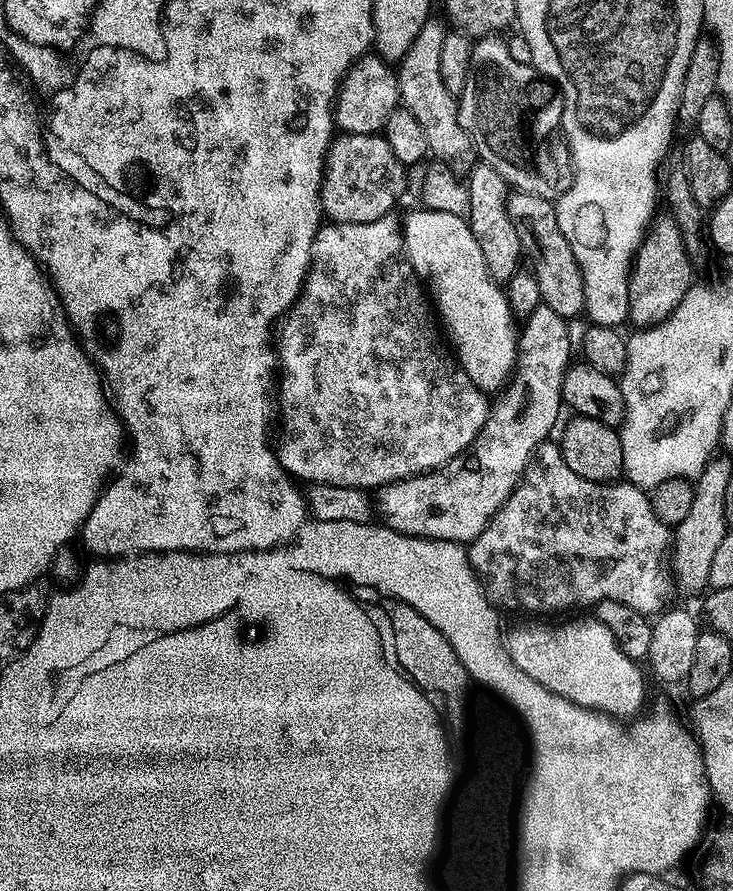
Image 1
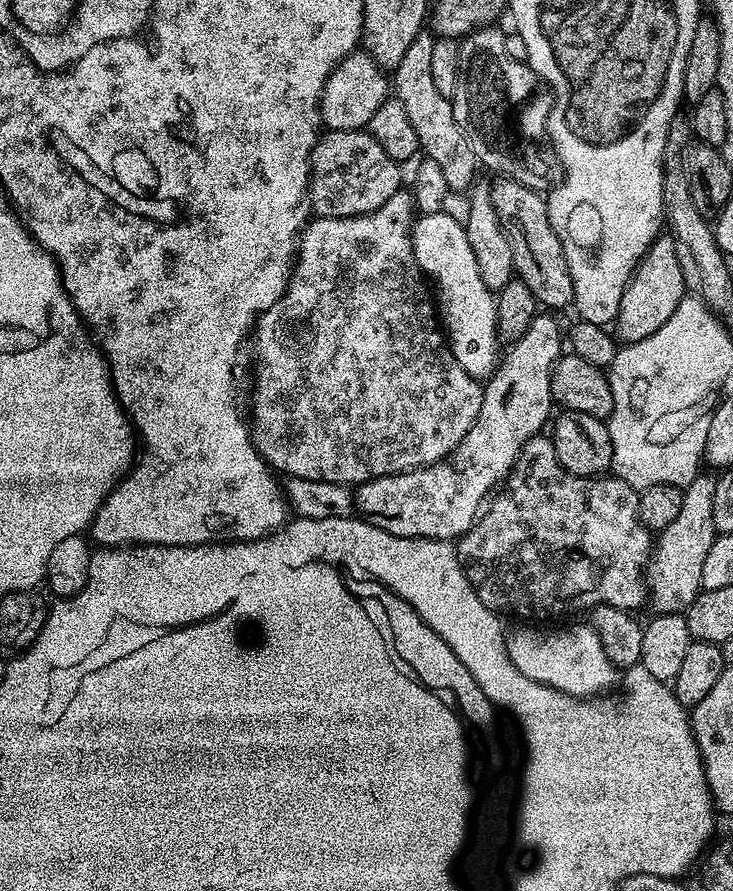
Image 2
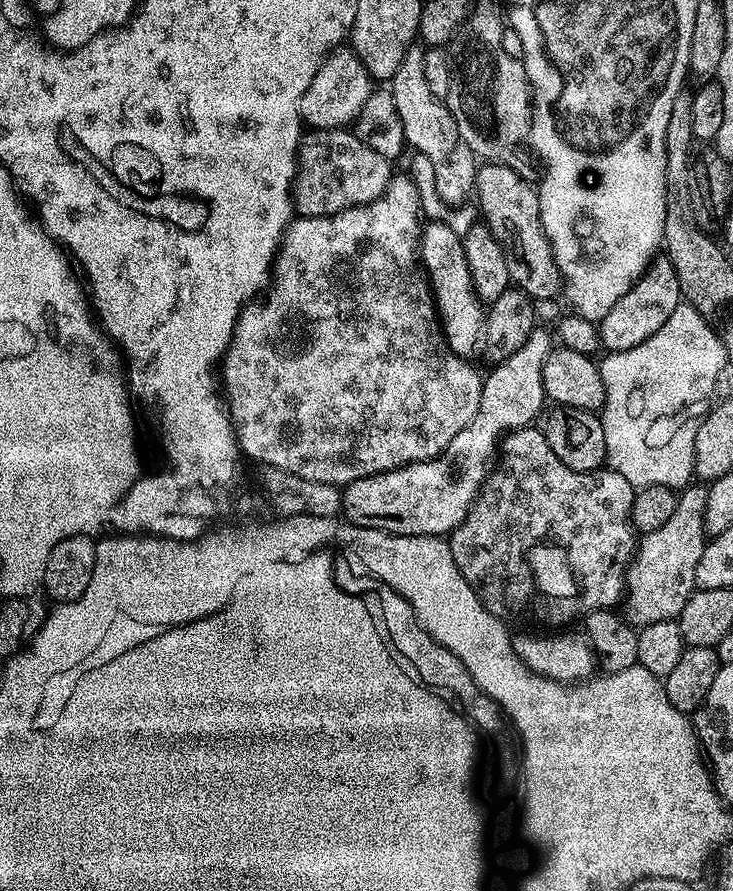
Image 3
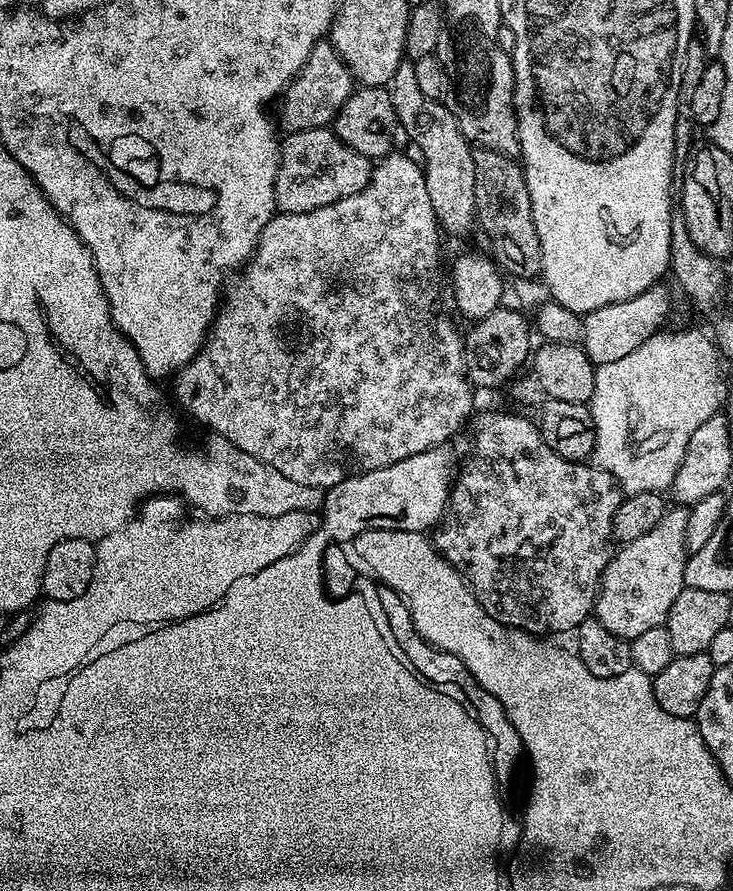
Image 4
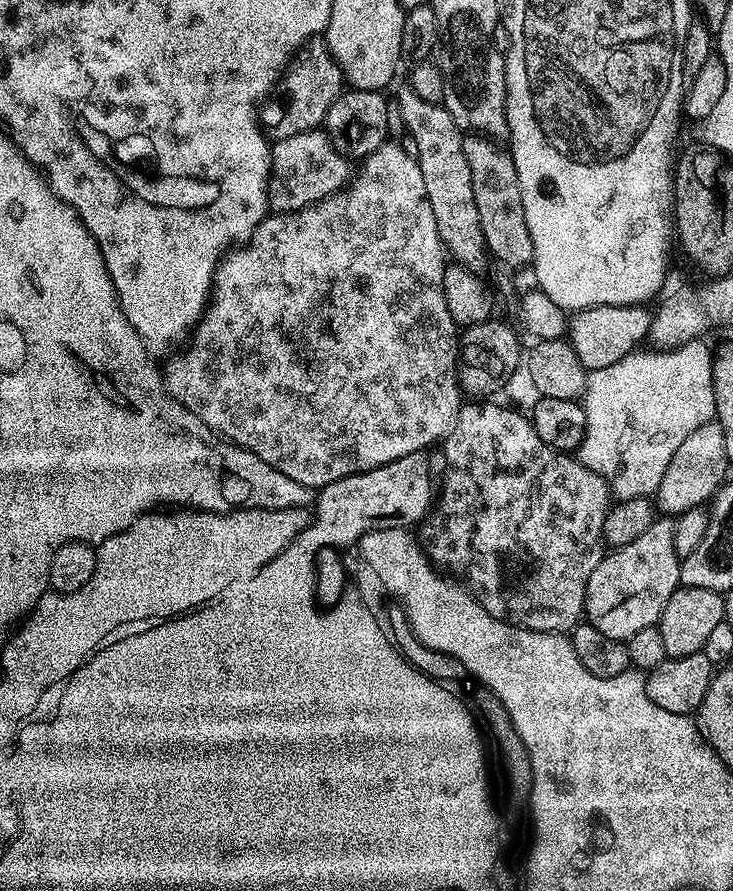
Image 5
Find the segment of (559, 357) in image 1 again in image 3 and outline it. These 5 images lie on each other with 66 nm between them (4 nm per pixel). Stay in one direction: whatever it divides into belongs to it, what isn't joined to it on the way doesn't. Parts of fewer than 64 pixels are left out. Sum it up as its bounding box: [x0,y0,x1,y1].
[342,326,554,538]

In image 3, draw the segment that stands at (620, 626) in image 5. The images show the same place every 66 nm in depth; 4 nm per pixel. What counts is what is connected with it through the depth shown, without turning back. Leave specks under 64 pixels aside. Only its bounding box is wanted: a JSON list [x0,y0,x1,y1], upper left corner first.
[622,486,707,630]

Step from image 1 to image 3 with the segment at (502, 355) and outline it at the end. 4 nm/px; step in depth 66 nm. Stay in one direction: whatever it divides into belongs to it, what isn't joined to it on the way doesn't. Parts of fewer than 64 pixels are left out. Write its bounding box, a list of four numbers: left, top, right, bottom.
[420,222,486,358]

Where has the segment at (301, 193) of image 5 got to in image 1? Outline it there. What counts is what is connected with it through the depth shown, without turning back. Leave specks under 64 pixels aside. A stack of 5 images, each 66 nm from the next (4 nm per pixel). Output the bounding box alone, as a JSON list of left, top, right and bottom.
[322,133,406,225]

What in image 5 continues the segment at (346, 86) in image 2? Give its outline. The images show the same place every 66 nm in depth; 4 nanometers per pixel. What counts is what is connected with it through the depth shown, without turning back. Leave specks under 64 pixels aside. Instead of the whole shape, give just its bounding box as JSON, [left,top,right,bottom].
[275,38,344,137]

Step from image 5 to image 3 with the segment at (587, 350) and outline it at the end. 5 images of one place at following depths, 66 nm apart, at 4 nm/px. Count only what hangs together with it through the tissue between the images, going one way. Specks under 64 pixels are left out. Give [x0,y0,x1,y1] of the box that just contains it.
[598,255,682,352]

